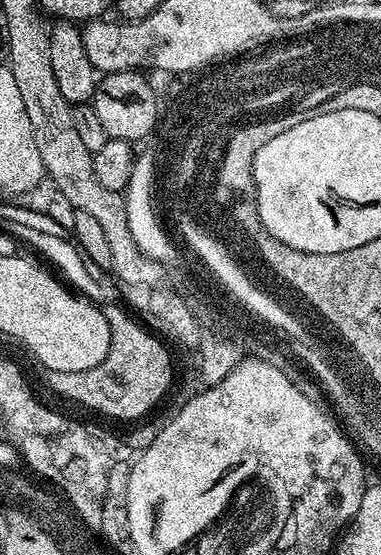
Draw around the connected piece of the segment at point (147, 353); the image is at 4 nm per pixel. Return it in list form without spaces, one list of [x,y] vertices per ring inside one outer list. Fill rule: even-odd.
[[[116,303],[104,306],[103,316],[111,331],[111,343],[103,363],[87,371],[69,371],[69,377],[57,377],[65,389],[66,402],[74,401],[85,409],[94,409],[105,417],[136,422],[144,418],[165,397],[173,381],[173,361],[165,345],[152,337],[133,317],[128,317]]]

